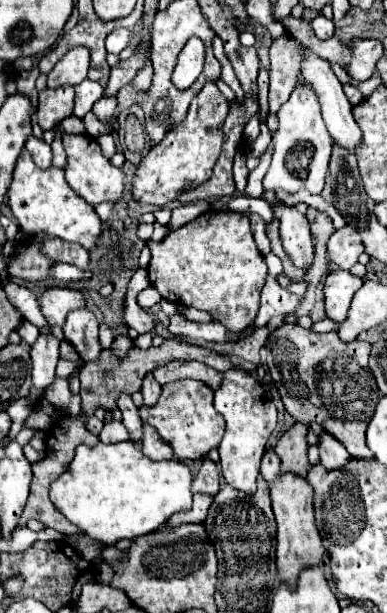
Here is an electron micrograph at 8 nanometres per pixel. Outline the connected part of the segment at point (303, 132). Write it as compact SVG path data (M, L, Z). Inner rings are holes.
M296 85L290 99L278 109L278 129L272 135L272 145L274 145L274 153L272 153L272 163L268 173L264 175L264 191L276 191L276 189L284 189L286 193L296 193L300 189L310 191L312 195L320 195L322 187L324 187L324 179L328 173L328 159L332 153L332 137L326 131L326 125L322 121L320 115L320 105L318 105L318 97L314 93L314 89L306 87L306 85ZM300 149L308 149L310 157L308 157L308 169L306 175L300 179L296 177L288 167L286 167L286 159L292 151L300 151Z

